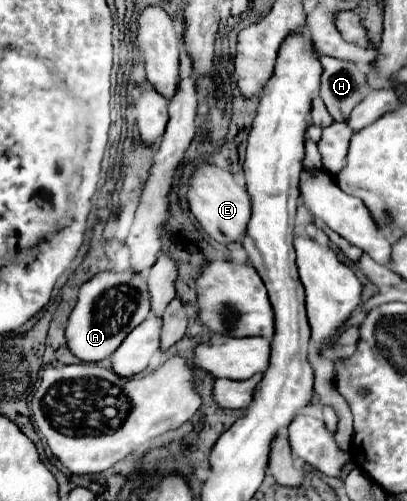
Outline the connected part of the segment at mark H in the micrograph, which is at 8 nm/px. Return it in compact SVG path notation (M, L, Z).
M319 55L323 63L319 95L335 121L347 121L351 109L369 93L367 77L353 63Z

